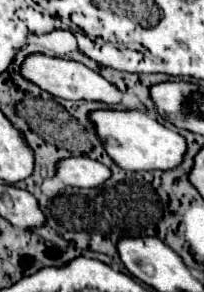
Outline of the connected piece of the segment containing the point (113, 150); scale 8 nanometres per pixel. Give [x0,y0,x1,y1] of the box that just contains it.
[89,111,187,171]

